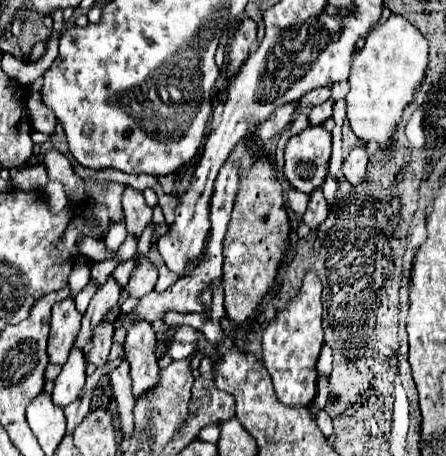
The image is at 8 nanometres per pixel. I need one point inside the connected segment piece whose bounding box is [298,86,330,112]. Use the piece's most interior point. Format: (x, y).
(316, 96)

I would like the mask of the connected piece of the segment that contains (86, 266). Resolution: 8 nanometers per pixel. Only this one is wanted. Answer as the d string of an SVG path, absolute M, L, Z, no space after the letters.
M82 260L82 264L78 264L78 268L74 268L74 272L68 277L70 290L74 294L70 294L70 298L74 299L76 293L79 293L90 280L90 262Z

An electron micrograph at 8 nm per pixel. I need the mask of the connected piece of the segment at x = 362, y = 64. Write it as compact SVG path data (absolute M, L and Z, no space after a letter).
M392 14L386 24L370 30L364 48L354 56L350 70L350 92L346 96L346 118L354 134L368 146L390 150L396 126L406 106L414 102L428 66L428 42L406 18Z

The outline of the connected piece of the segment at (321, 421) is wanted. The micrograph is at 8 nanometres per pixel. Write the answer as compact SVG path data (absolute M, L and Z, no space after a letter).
M322 408L320 412L318 412L318 428L322 430L322 434L326 436L326 438L330 438L332 436L332 418L326 414L326 410Z

